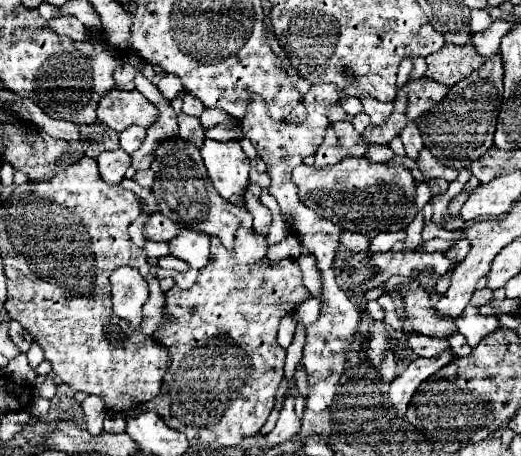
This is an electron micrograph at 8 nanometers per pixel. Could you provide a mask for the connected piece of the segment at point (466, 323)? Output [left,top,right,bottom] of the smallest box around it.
[455,304,501,348]

